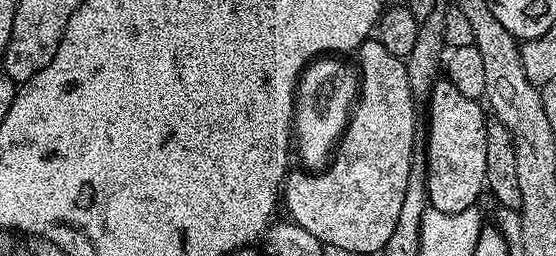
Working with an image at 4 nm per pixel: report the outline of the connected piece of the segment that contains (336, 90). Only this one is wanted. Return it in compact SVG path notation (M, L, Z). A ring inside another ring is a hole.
M322 56L310 62L301 73L293 105L294 150L308 172L319 172L331 161L339 138L347 126L359 93L359 77L343 59Z

